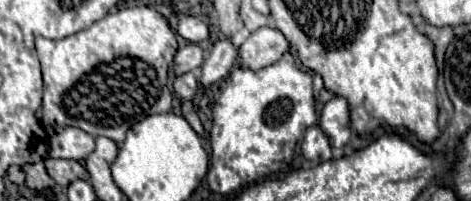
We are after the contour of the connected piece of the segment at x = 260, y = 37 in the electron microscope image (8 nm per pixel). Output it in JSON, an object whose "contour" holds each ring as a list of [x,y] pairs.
{"contour":[[[259,27],[249,35],[249,39],[237,49],[241,57],[241,67],[259,71],[275,61],[281,59],[285,51],[289,51],[287,39],[281,35],[281,31],[271,27]]]}

